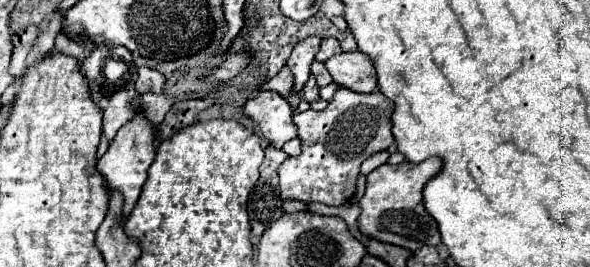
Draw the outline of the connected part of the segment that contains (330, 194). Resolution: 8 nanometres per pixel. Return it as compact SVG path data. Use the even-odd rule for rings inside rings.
M340 87L332 97L330 105L324 111L308 109L304 113L292 115L292 123L298 127L298 137L302 141L302 153L298 157L286 159L278 169L280 177L280 197L282 199L298 199L304 203L324 203L324 205L344 205L356 193L356 177L360 173L360 165L366 157L378 151L386 151L394 143L392 135L392 101L386 99L382 93L356 93L346 87Z

